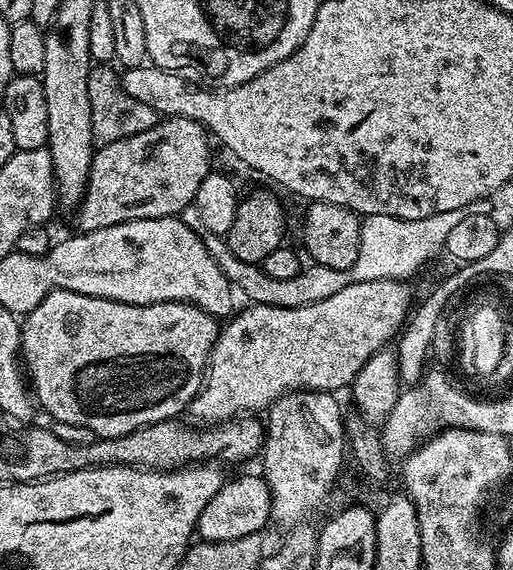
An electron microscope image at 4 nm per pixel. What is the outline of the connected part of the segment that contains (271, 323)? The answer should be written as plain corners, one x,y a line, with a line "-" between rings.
378,279
370,283
350,283
346,287
342,287
342,291
334,291
334,295
330,295
330,299
322,299
318,303
310,303
306,307
294,307
293,309
283,309
282,307
270,307
269,305
253,305
249,304
248,309
244,309
235,314
221,328
220,333
216,337
216,342
212,348
212,354
208,356
208,364
204,374
204,383
200,387
200,392
196,394
190,406
191,420
196,423
204,423
209,419
232,419
237,415
256,415
267,410
268,406
273,405
283,393
291,393
294,389
314,389
317,391
337,391
343,387
351,386
352,380
358,375
358,371
362,371
362,367
368,362
375,353
380,352
389,344
388,340
395,338
397,334
404,329
406,322
410,317
410,310
413,308
412,289
408,286
409,282
404,279
391,281
390,279

